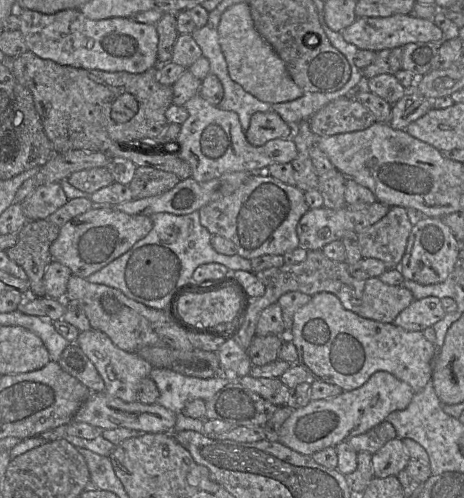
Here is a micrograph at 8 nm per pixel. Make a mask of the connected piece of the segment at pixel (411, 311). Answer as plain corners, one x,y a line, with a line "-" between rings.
426,297
414,301
402,310
394,324
407,331
424,331
441,321
446,313
438,297

